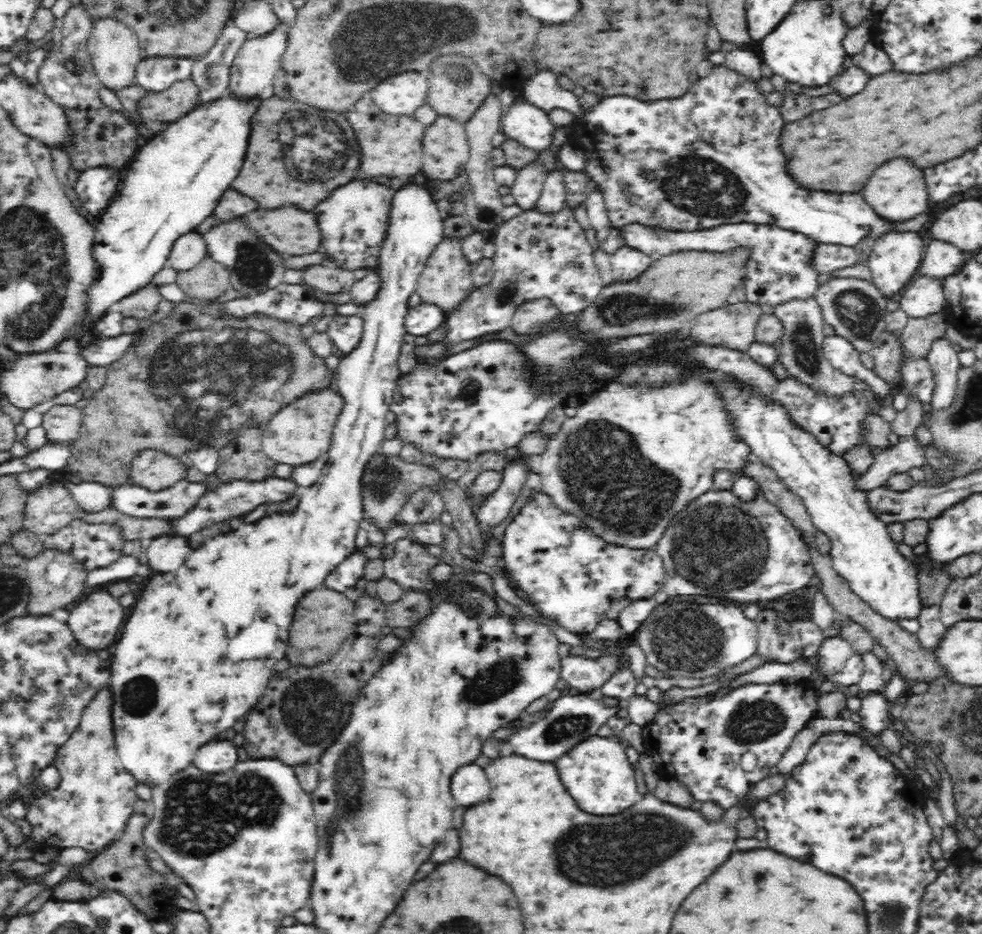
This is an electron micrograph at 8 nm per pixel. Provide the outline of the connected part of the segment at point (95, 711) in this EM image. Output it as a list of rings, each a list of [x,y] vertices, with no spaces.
[[[107,686],[94,696],[94,700],[82,712],[82,720],[76,732],[63,746],[56,748],[51,764],[56,766],[61,775],[60,784],[56,789],[45,789],[42,784],[38,784],[36,777],[28,783],[34,792],[40,788],[44,789],[38,798],[26,805],[26,816],[24,816],[30,824],[30,834],[26,837],[32,838],[36,850],[41,852],[46,848],[82,848],[95,855],[100,848],[107,848],[121,838],[127,828],[128,819],[133,814],[132,805],[138,798],[134,790],[139,782],[120,764],[111,724],[110,689]]]

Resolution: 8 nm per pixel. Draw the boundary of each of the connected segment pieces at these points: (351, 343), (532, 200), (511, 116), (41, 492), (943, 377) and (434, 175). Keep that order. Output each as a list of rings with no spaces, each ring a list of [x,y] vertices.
[[[336,314],[334,320],[326,328],[332,346],[344,355],[350,354],[358,346],[362,332],[363,320],[360,314],[349,316]]]
[[[537,158],[527,163],[526,166],[516,169],[516,178],[514,184],[510,186],[510,192],[515,199],[515,204],[520,206],[522,211],[536,208],[536,201],[549,174],[550,172],[544,170],[544,166]]]
[[[528,100],[513,101],[506,116],[502,118],[501,128],[508,139],[514,139],[537,152],[548,149],[556,126],[550,121],[549,112],[536,107]]]
[[[61,483],[49,484],[29,494],[23,529],[34,535],[55,534],[83,513],[72,494]]]
[[[942,337],[932,343],[926,357],[934,379],[934,390],[930,398],[931,412],[944,412],[957,399],[960,354],[956,352],[951,341]]]
[[[438,115],[437,120],[426,126],[420,142],[422,148],[422,174],[430,176],[432,182],[451,181],[464,173],[469,159],[469,142],[464,125],[447,115]]]

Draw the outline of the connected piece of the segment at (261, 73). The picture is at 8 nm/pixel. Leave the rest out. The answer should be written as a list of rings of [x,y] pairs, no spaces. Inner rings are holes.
[[[284,23],[278,25],[266,36],[258,36],[254,40],[247,39],[230,66],[230,78],[228,78],[230,96],[234,97],[234,100],[243,100],[249,104],[250,101],[268,98],[275,94],[273,82],[286,46],[287,26]]]

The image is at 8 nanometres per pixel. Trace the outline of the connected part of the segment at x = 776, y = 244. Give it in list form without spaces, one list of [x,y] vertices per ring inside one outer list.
[[[639,222],[624,224],[621,230],[626,246],[639,250],[653,260],[681,251],[707,251],[720,253],[738,246],[748,246],[753,257],[748,263],[746,277],[747,300],[754,304],[778,306],[798,299],[806,300],[815,296],[818,290],[818,272],[815,269],[814,252],[820,242],[812,240],[801,232],[784,230],[776,225],[763,225],[750,222],[721,224],[702,230],[666,230],[659,226],[648,226]]]

